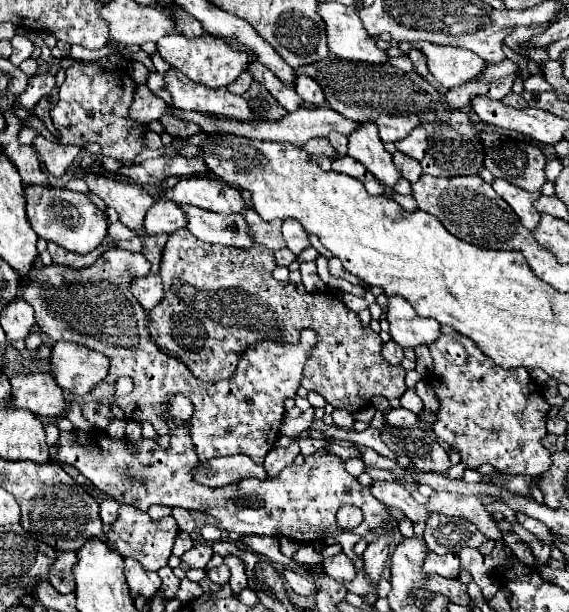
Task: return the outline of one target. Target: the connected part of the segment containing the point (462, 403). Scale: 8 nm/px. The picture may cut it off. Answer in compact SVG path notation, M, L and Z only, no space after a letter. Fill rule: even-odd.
M440 335L438 337L438 341L434 341L434 345L430 345L430 355L432 355L432 359L434 359L434 367L432 367L432 371L428 373L428 383L432 385L432 389L434 389L434 393L436 393L436 397L438 397L438 401L440 401L440 407L438 407L438 411L436 411L436 421L434 421L434 433L438 435L438 439L442 439L442 441L446 441L452 449L456 449L458 453L460 453L460 463L462 465L466 465L466 469L478 469L480 465L484 465L484 463L488 463L488 465L492 465L494 469L498 469L498 471L502 471L502 473L508 473L508 475L528 475L528 477L540 477L548 467L550 467L550 453L544 449L544 445L540 443L542 441L542 437L548 433L546 431L546 417L548 417L548 409L550 409L550 405L544 401L544 397L540 395L540 391L536 389L536 383L532 381L532 377L530 377L530 373L526 371L526 369L502 369L502 367L498 367L490 357L486 357L478 347L476 347L476 343L472 341L472 339L468 339L468 337L464 337L464 335L454 335L454 337L450 337L450 335ZM446 361L456 361L456 365L452 367L452 369L446 369Z

